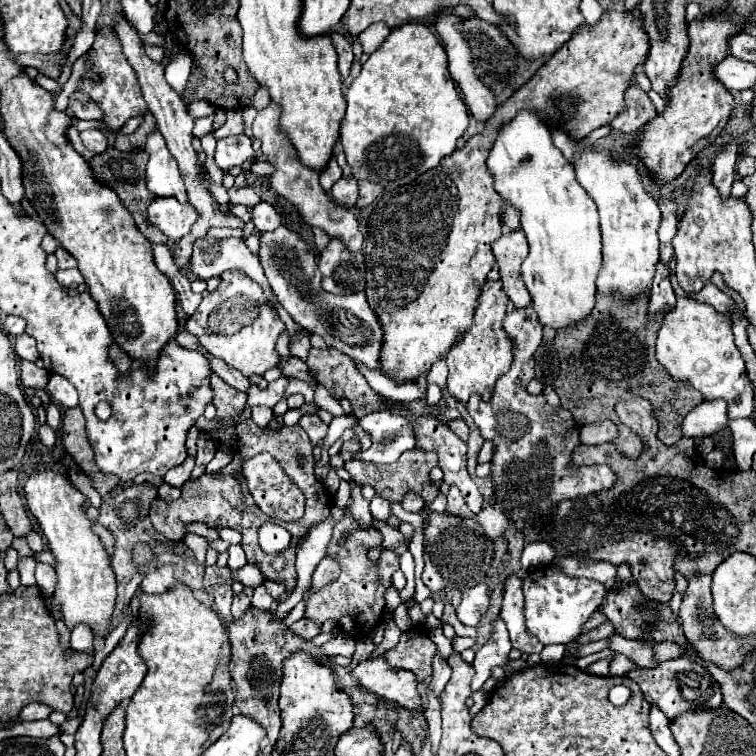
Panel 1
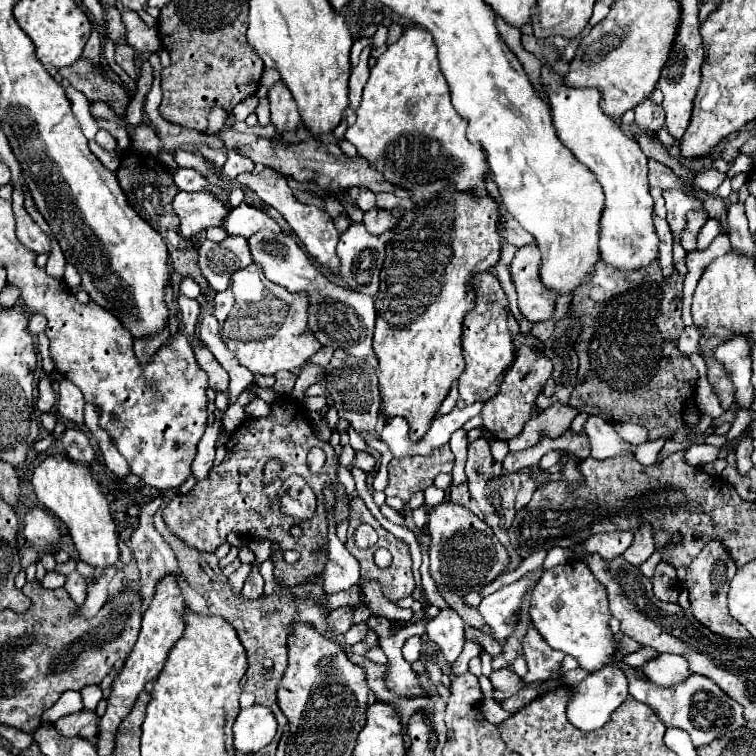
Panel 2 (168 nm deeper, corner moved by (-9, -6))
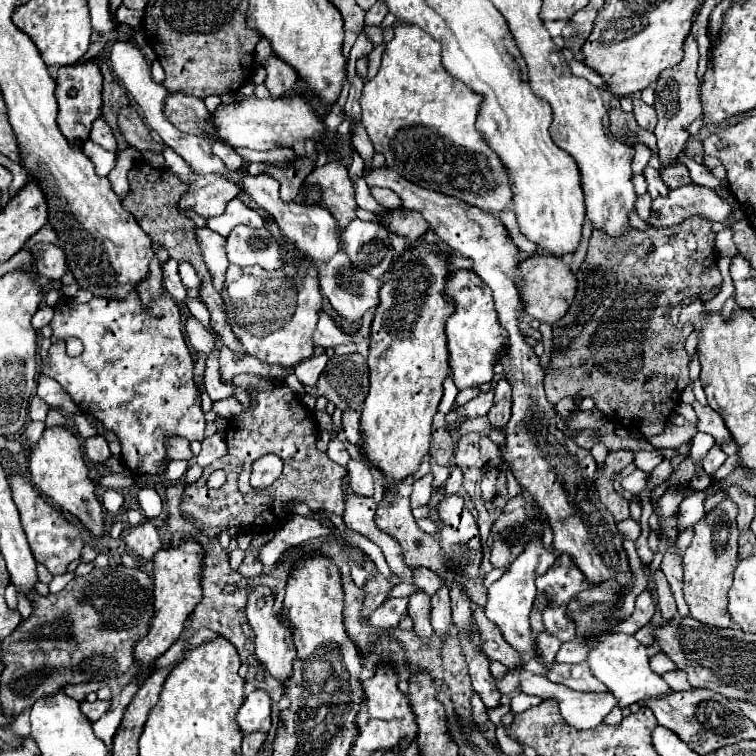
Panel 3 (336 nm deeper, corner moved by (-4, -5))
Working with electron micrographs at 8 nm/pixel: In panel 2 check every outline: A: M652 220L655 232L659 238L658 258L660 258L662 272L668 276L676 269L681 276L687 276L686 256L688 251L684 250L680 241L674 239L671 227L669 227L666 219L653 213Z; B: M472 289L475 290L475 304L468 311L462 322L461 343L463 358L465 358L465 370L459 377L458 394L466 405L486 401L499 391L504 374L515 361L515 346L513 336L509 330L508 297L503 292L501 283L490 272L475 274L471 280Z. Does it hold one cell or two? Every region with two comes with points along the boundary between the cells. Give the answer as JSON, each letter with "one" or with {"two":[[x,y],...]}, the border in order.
{"A":{"two":[[674,239],[672,242],[672,264],[674,268]]},"B":"one"}

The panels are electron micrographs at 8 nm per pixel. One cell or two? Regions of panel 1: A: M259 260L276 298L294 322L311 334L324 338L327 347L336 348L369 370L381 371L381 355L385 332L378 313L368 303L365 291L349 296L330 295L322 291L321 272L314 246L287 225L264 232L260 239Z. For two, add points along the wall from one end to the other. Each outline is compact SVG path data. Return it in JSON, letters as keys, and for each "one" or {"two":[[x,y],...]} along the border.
{"A":"one"}

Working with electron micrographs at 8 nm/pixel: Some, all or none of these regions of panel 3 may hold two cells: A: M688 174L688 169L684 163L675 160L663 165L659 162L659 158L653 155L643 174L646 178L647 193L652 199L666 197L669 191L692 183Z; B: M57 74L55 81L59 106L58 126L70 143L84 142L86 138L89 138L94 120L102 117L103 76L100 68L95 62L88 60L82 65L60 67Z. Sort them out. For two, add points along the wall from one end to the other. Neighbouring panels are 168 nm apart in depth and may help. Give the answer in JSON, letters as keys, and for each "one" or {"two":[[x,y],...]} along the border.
{"A":{"two":[[660,163],[658,165],[658,173],[663,182],[671,189]]},"B":"one"}

